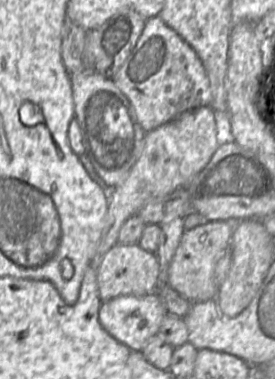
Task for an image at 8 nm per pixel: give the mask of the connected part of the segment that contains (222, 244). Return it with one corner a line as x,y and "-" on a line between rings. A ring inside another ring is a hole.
244,219
207,221
185,230
168,266
166,282
191,303
216,299
215,267
218,260
230,248
234,229

